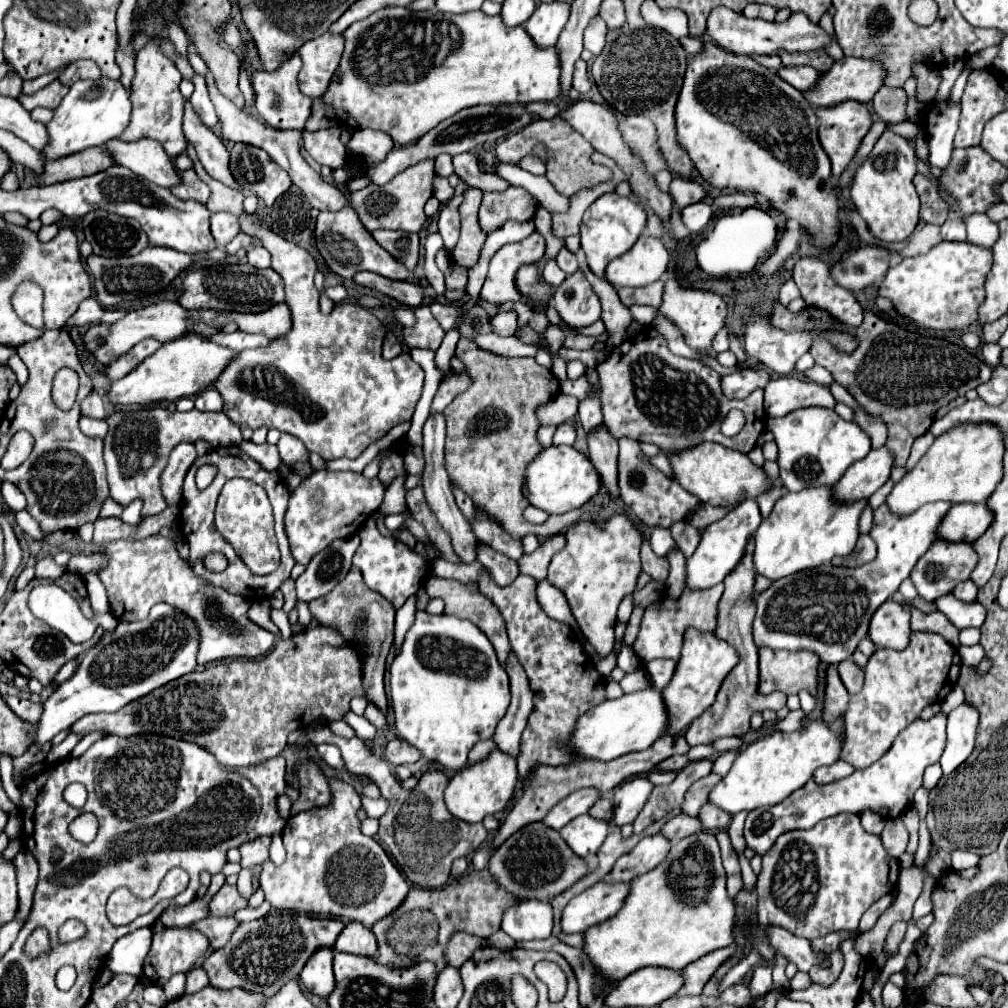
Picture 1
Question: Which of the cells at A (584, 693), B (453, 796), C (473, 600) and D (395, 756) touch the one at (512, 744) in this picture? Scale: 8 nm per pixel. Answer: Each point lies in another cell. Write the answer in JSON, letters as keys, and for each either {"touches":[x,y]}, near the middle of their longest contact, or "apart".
{"A":{"touches":[532,698]},"B":{"touches":[506,752]},"C":{"touches":[507,657]},"D":"apart"}

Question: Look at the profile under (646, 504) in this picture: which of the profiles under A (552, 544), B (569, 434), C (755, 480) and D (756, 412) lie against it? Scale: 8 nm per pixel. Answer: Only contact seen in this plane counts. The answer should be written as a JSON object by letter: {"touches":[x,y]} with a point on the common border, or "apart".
{"A":"apart","B":"apart","C":{"touches":[688,491]},"D":{"touches":[628,437]}}

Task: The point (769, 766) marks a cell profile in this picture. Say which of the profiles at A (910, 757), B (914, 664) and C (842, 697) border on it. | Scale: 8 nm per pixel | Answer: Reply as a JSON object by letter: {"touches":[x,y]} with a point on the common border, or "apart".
{"A":{"touches":[783,799]},"B":{"touches":[843,739]},"C":{"touches":[832,720]}}

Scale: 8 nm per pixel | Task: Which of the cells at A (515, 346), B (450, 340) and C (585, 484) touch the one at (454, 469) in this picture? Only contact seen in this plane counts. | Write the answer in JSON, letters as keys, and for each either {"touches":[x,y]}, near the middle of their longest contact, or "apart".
{"A":{"touches":[498,354]},"B":{"touches":[456,346]},"C":{"touches":[523,476]}}

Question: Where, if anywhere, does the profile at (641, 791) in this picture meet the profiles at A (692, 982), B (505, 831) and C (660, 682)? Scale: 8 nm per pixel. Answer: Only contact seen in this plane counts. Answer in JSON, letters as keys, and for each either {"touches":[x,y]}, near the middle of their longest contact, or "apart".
{"A":"apart","B":{"touches":[625,780]},"C":"apart"}

